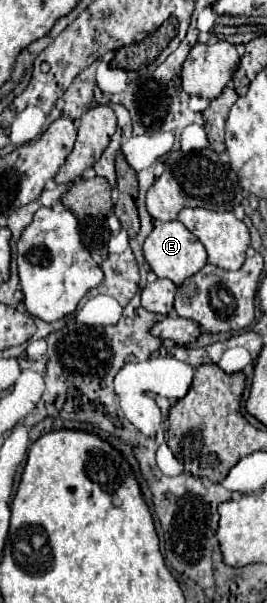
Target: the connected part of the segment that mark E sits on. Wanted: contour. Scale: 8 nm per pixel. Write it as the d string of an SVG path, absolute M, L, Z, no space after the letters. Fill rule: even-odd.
M169 221L169 223L159 223L155 225L155 229L149 233L149 237L143 243L143 253L145 253L145 261L149 263L151 271L161 277L161 279L169 279L175 285L181 285L185 279L189 279L191 275L195 275L201 267L205 267L207 263L207 253L205 247L201 245L201 241L191 235L191 231L179 223L179 221Z

